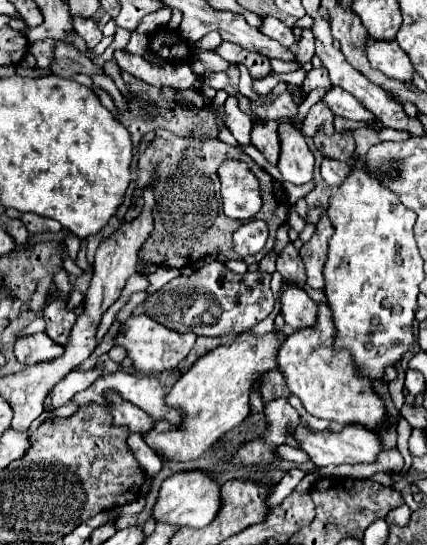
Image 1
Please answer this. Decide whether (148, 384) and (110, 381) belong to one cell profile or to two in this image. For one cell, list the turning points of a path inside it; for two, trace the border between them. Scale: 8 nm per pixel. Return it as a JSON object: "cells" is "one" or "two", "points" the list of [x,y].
{"cells":"one","points":[[129,386]]}

